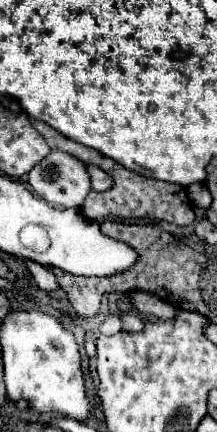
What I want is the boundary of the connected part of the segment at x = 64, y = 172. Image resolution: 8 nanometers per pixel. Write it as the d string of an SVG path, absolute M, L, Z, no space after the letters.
M52 150L44 160L40 160L40 164L36 164L30 170L28 184L34 188L38 196L42 196L46 202L58 208L80 208L80 204L86 200L88 192L92 190L86 164L76 160L72 154L60 150Z

